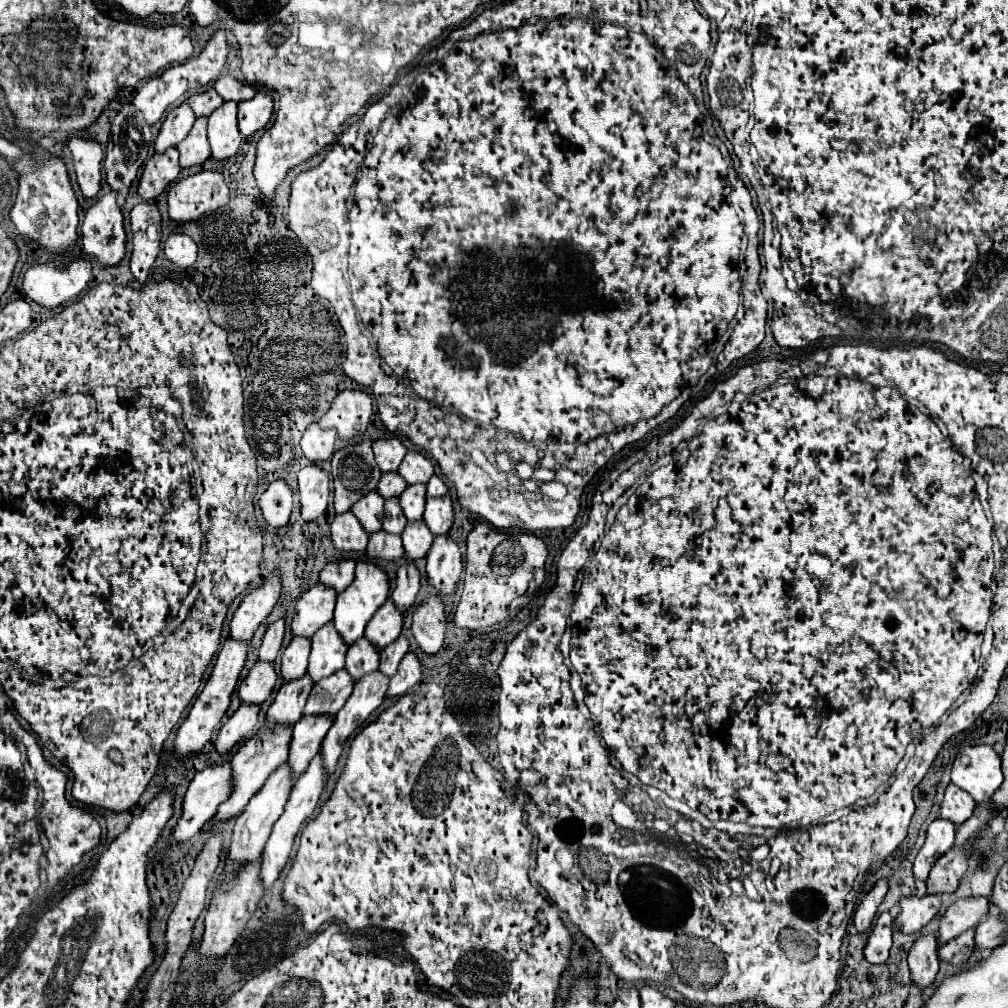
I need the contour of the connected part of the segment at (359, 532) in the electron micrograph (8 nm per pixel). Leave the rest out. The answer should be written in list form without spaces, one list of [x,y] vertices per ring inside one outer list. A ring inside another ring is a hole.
[[[346,512],[344,516],[336,516],[332,522],[332,542],[338,552],[342,554],[356,554],[362,556],[368,544],[368,534],[360,528],[360,522],[352,512]]]

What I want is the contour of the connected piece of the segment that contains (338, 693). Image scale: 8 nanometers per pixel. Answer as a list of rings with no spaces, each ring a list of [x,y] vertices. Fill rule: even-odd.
[[[336,672],[336,676],[328,676],[320,680],[320,684],[314,684],[304,716],[336,716],[348,696],[352,694],[354,680],[348,676],[348,672]]]

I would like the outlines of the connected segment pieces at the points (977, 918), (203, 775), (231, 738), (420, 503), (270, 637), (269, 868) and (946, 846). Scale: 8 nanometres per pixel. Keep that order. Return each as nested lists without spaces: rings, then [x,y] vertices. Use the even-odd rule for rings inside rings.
[[[970,896],[956,900],[940,920],[940,940],[946,944],[948,940],[964,934],[966,930],[974,930],[982,920],[988,918],[990,902],[986,896]]]
[[[230,762],[206,766],[204,770],[196,772],[184,794],[182,814],[170,836],[172,842],[186,842],[198,834],[202,824],[216,814],[218,804],[230,796],[230,780]]]
[[[240,704],[240,708],[228,718],[228,722],[218,732],[218,738],[214,740],[214,748],[220,756],[228,756],[234,746],[250,738],[258,722],[258,712],[260,708],[252,708],[252,704]]]
[[[416,484],[412,488],[406,488],[400,496],[400,506],[404,510],[404,516],[408,522],[418,522],[422,520],[424,512],[424,496],[426,496],[426,486]]]
[[[278,620],[272,626],[268,626],[268,630],[264,634],[264,640],[262,640],[262,646],[260,646],[258,660],[274,662],[280,646],[282,646],[282,638],[284,638],[284,620]]]
[[[316,756],[312,760],[312,764],[308,766],[308,770],[304,772],[304,776],[300,776],[300,780],[296,780],[292,792],[290,792],[290,798],[284,806],[284,812],[282,816],[276,820],[274,828],[272,828],[272,834],[266,842],[266,848],[262,852],[262,864],[260,864],[260,884],[262,888],[272,888],[274,882],[278,880],[280,872],[284,870],[284,866],[288,864],[288,858],[290,858],[290,852],[292,852],[292,846],[294,846],[294,836],[298,834],[300,826],[312,816],[316,804],[318,804],[318,798],[324,790],[324,768],[320,766],[320,756]]]
[[[934,820],[928,826],[926,844],[922,846],[922,850],[914,860],[914,876],[918,880],[926,880],[934,862],[952,848],[954,834],[956,834],[956,826],[952,826],[952,822],[948,820]]]

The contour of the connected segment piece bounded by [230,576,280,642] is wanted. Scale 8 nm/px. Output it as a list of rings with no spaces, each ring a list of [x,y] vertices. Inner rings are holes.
[[[278,576],[266,580],[260,588],[246,594],[230,622],[230,636],[238,642],[248,642],[256,628],[268,618],[280,598]]]

